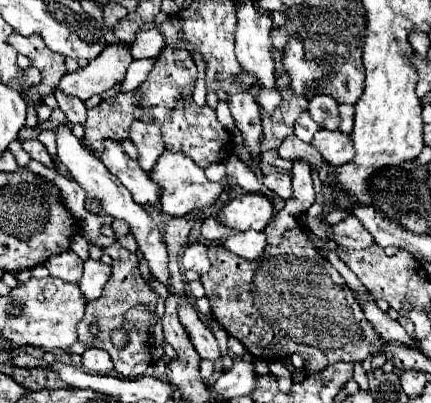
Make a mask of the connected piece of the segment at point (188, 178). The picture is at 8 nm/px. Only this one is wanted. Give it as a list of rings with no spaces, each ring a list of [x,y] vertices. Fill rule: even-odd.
[[[166,150],[158,158],[156,170],[152,170],[150,178],[160,184],[160,188],[162,188],[160,204],[162,204],[162,210],[166,214],[170,214],[170,216],[184,216],[184,214],[188,214],[192,210],[204,210],[208,206],[214,206],[216,200],[220,198],[220,194],[228,190],[226,180],[220,180],[220,182],[208,180],[204,170],[196,162],[192,162],[192,158],[188,158],[182,152],[168,152]]]

